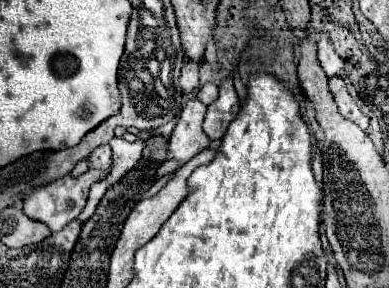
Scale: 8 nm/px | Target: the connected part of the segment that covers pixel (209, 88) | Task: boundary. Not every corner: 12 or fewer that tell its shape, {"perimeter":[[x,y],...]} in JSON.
{"perimeter":[[204,84],[196,98],[206,106],[218,98],[216,84]]}

